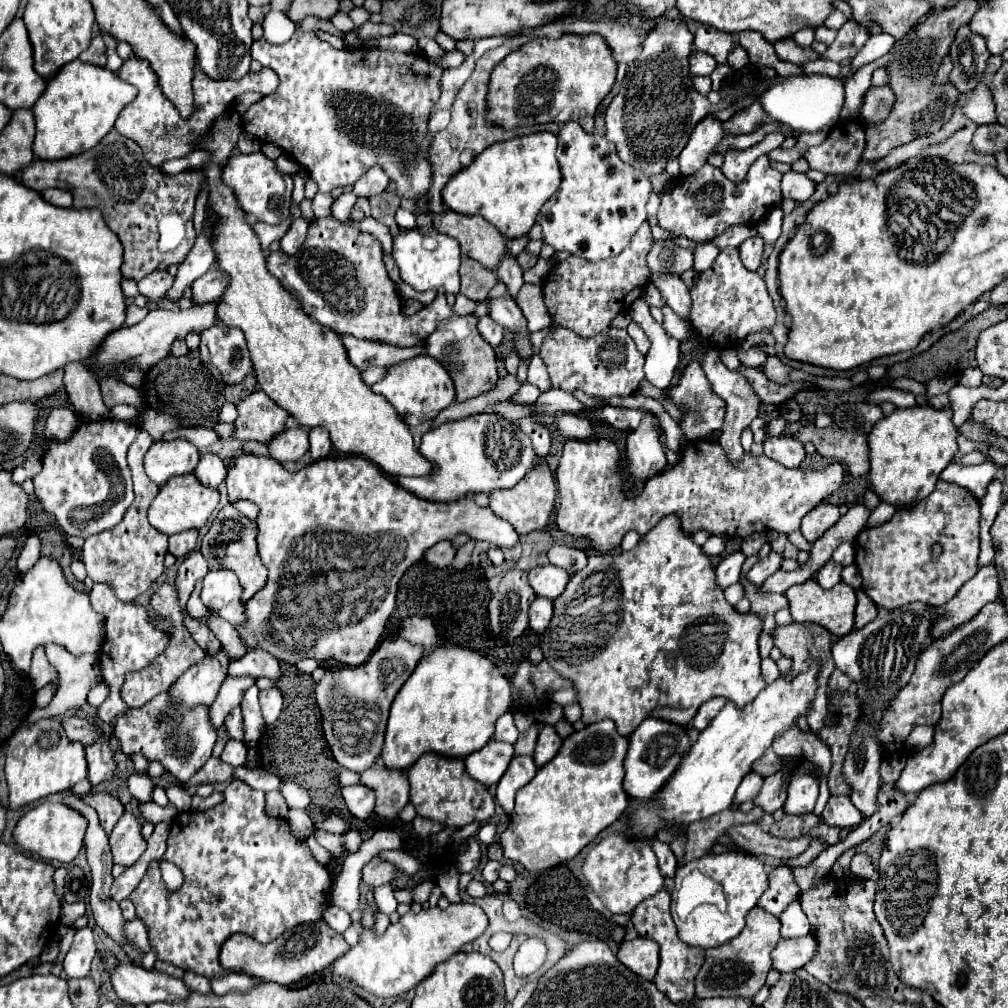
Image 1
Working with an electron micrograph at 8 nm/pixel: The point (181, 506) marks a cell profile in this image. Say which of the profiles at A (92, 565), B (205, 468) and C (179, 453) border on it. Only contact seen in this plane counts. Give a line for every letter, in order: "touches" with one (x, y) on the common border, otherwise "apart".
A: touches (149, 520)
B: touches (202, 483)
C: touches (175, 476)

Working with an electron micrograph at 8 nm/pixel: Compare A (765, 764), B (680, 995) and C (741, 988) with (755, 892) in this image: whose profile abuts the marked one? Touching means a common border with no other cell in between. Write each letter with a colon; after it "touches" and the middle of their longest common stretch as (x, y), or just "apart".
A: apart
B: touches (687, 943)
C: touches (737, 934)

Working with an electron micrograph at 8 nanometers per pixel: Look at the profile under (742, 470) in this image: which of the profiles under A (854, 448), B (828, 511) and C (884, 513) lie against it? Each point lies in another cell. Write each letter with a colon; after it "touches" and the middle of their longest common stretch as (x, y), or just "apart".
A: touches (842, 465)
B: touches (807, 514)
C: apart

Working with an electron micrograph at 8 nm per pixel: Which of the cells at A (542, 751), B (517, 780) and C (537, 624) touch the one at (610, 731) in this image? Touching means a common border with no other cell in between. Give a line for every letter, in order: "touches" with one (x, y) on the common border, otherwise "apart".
A: touches (553, 756)
B: touches (522, 787)
C: apart

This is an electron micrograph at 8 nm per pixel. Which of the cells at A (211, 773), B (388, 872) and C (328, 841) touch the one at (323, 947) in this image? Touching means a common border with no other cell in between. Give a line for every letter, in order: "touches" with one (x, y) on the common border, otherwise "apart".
A: apart
B: apart
C: apart

